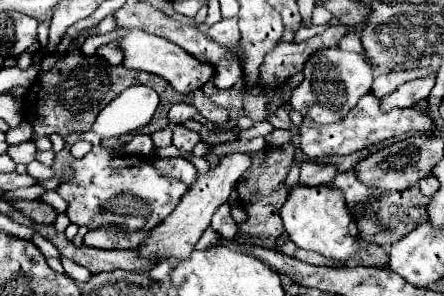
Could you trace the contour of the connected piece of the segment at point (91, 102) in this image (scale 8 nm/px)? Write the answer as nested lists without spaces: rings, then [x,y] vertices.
[[[75,43],[69,45],[67,55],[63,59],[59,59],[51,71],[47,71],[45,75],[39,75],[37,81],[29,87],[29,91],[23,95],[21,113],[35,129],[33,139],[35,137],[47,137],[51,133],[59,133],[61,137],[65,137],[69,133],[87,133],[93,127],[99,111],[113,97],[117,97],[121,91],[125,91],[131,85],[147,85],[147,87],[155,89],[161,97],[161,103],[159,103],[151,123],[141,129],[147,135],[167,127],[167,111],[175,103],[195,105],[207,121],[211,121],[219,127],[223,123],[227,123],[227,119],[229,119],[229,111],[225,107],[219,107],[217,103],[213,103],[201,89],[197,89],[193,93],[187,93],[187,95],[181,95],[171,87],[171,83],[167,83],[159,75],[151,75],[151,73],[145,73],[145,71],[131,71],[131,69],[125,69],[123,65],[117,65],[117,67],[105,65],[103,59],[97,57],[97,55],[85,57]]]

